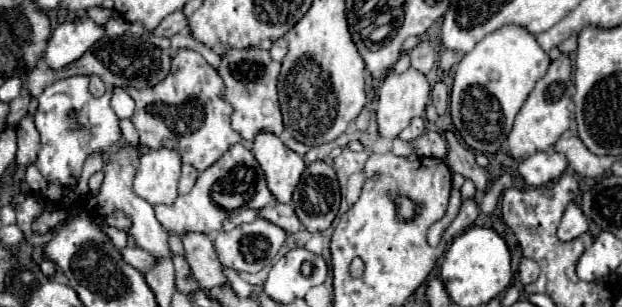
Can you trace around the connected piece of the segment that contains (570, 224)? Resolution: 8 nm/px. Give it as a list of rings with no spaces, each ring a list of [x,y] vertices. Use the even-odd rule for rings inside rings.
[[[571,202],[571,204],[567,206],[567,210],[565,210],[565,214],[563,214],[561,224],[559,224],[557,238],[569,242],[569,240],[585,234],[587,228],[589,228],[589,222],[587,222],[583,210],[579,210],[579,204]]]

